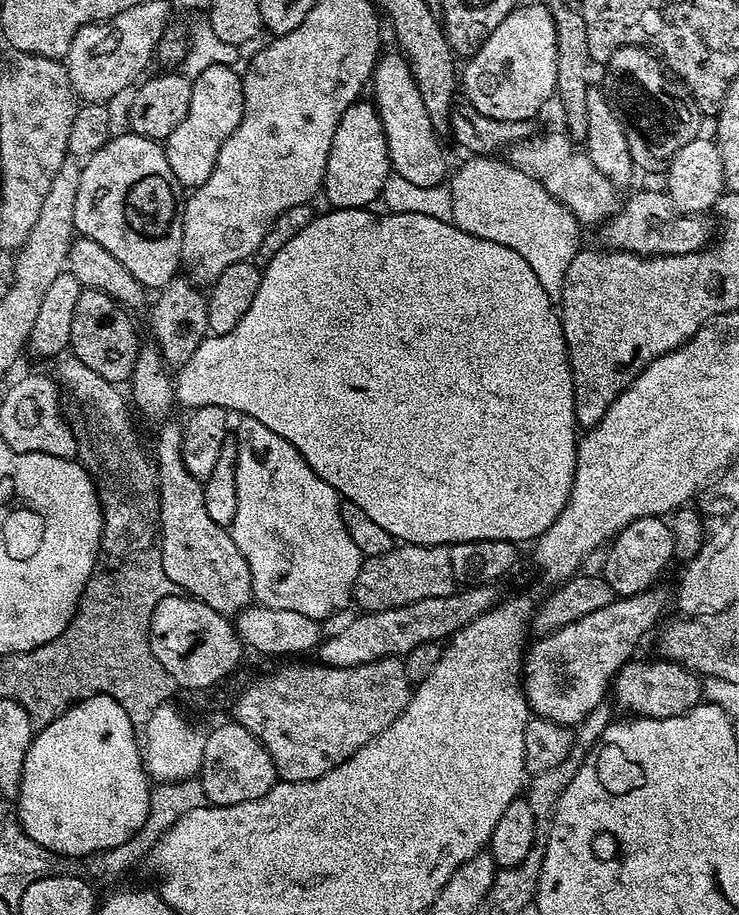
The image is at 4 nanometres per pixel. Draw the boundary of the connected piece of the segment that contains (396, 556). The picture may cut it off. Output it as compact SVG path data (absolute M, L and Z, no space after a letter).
M405 544L392 547L381 556L369 556L358 570L356 585L352 587L354 604L364 612L381 612L398 606L406 606L418 602L422 598L442 598L457 591L458 585L454 578L454 570L450 570L450 554L443 544Z

